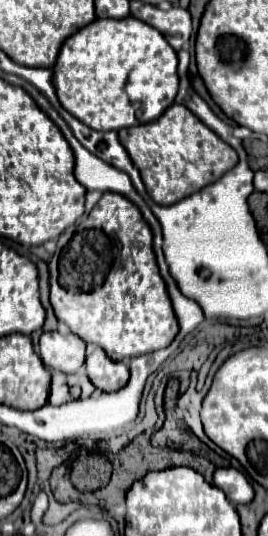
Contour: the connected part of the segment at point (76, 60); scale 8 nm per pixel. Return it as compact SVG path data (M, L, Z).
M134 16L122 20L94 20L86 28L72 34L60 48L56 66L54 66L54 86L62 106L74 114L80 122L94 130L120 130L138 124L146 124L150 120L160 118L160 114L170 108L178 94L178 56L170 46L166 46L166 38L158 34L146 22L136 20Z

